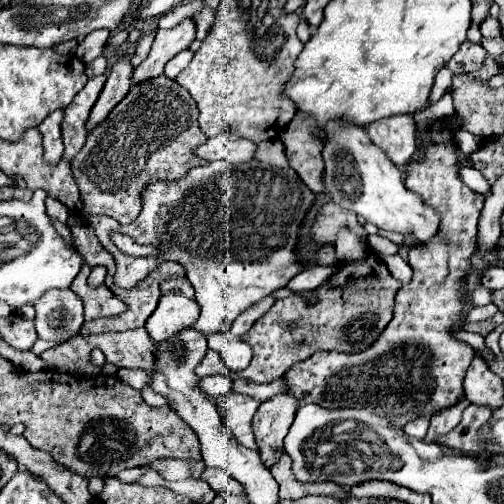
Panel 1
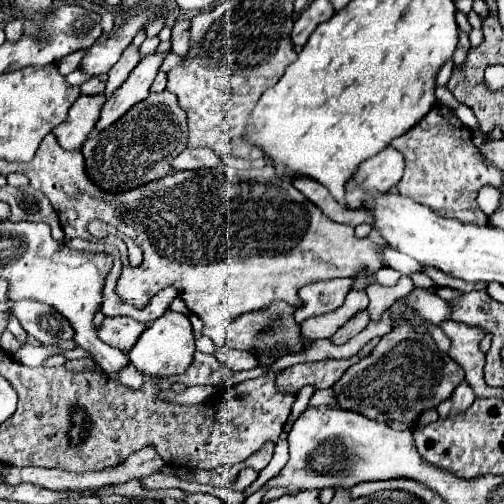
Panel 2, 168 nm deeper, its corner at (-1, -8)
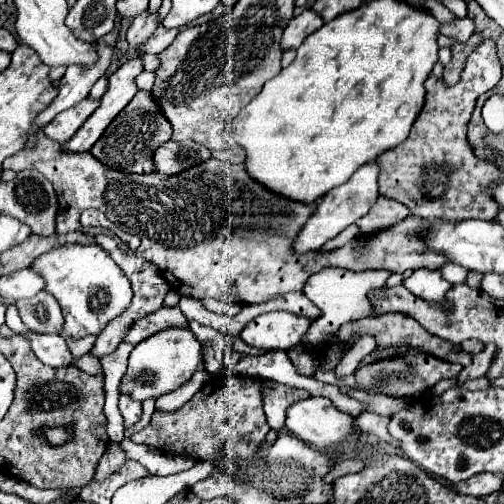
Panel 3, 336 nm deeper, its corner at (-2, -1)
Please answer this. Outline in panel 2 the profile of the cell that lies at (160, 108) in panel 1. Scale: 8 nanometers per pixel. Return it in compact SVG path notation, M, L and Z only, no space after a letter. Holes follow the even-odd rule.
M162 90L150 92L146 100L134 104L120 120L116 120L108 128L94 130L82 146L82 154L86 160L86 174L100 190L126 192L172 174L170 160L186 146L186 112L180 108L172 92ZM170 146L174 146L174 152L168 152Z

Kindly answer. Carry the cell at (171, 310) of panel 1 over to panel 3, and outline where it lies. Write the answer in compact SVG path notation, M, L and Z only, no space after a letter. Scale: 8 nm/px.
M167 329L141 341L131 351L127 373L119 383L119 393L135 397L135 401L139 403L143 403L145 399L157 399L187 383L201 363L201 343L195 339L195 335L189 329Z

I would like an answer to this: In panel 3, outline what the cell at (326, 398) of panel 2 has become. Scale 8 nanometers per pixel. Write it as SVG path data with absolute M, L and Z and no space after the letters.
M363 411L359 417L357 417L357 425L363 433L367 435L375 435L381 443L387 443L391 445L393 449L399 449L399 441L395 441L389 433L387 433L387 419L385 417L379 417L377 413L373 411Z

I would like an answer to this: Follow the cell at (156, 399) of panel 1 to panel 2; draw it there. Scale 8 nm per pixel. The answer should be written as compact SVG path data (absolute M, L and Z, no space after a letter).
M250 466L244 468L236 479L236 482L234 482L235 489L240 489L240 492L244 492L256 480L256 476L258 476L258 472L254 468L250 468Z

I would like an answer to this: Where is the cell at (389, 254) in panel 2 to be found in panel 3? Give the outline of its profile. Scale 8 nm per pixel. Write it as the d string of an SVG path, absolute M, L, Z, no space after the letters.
M447 263L447 265L443 267L443 275L445 275L445 281L449 281L451 285L459 285L459 283L467 283L467 275L469 275L469 271L463 269L461 265Z

